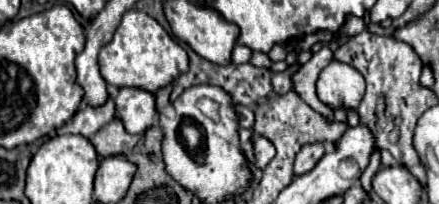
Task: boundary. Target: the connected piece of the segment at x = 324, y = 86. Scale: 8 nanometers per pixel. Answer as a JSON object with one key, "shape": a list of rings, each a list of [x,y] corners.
{"shape":[[[331,61],[317,81],[317,97],[331,109],[357,109],[365,91],[365,79],[347,63]]]}

